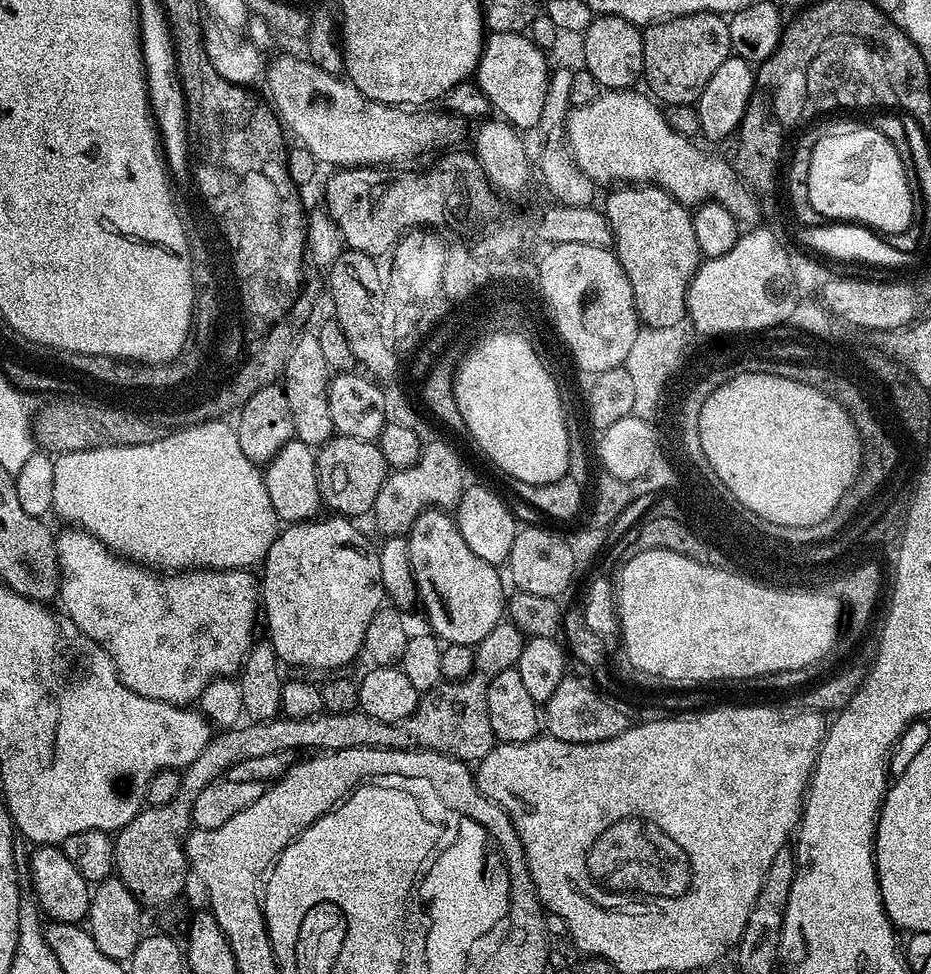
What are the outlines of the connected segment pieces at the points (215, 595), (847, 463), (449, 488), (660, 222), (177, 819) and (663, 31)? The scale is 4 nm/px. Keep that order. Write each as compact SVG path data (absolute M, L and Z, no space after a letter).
M68 526L65 527L65 529L64 533L59 533L59 535L56 536L56 557L60 559L59 603L64 603L64 605L62 605L63 611L72 619L74 626L78 626L78 630L82 630L82 634L86 634L94 642L98 642L108 651L110 658L116 663L116 672L125 686L148 698L188 706L193 702L199 701L202 690L206 690L206 686L210 681L217 678L232 678L241 671L248 652L251 651L254 643L252 631L256 628L256 612L258 616L262 608L262 592L258 587L257 577L255 580L255 578L251 576L253 574L251 571L185 570L171 574L161 574L159 571L138 564L134 560L125 560L123 556L117 556L116 553L113 552L111 548L106 547L97 536L91 536L91 534L84 531L83 528Z
M745 373L742 376L727 380L723 391L717 392L712 400L708 401L707 408L704 408L703 419L704 446L711 456L716 471L724 477L724 486L736 492L749 508L764 513L769 520L780 521L782 524L812 524L812 521L820 520L828 513L836 499L844 499L844 496L851 490L857 477L861 475L862 465L865 463L866 444L861 439L859 430L852 420L850 413L844 408L843 403L827 392L820 392L814 386L804 385L802 382L790 378L778 377L772 373Z
M432 440L423 445L420 460L414 466L389 471L388 476L382 482L382 490L378 490L378 498L374 502L371 515L376 516L376 528L381 532L381 537L404 536L412 528L412 523L417 520L428 508L441 510L455 509L460 503L466 487L464 481L464 464L460 456L444 440Z
M654 184L616 186L609 192L612 193L605 198L602 211L612 231L611 247L622 262L622 270L626 270L626 278L632 286L641 325L650 328L674 326L683 307L684 285L688 281L688 275L694 275L702 263L698 238L694 238L692 212L685 205L679 204L666 189Z
M175 803L145 807L126 827L115 833L116 863L115 875L140 901L145 909L164 908L172 904L184 892L190 880L188 853L184 851L184 841L190 831L190 812L187 807L175 808Z
M699 12L676 16L661 24L650 24L643 29L644 74L647 91L657 101L669 104L695 105L706 82L714 78L714 70L726 62L732 52L728 21L719 12Z

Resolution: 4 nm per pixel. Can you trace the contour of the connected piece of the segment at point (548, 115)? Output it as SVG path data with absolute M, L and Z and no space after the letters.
M560 68L551 73L548 78L548 93L546 94L546 102L544 103L544 109L542 110L542 124L546 129L552 128L548 132L548 137L544 140L544 149L540 152L540 168L538 164L538 172L544 175L544 184L546 187L552 191L552 196L557 205L563 206L565 208L586 208L593 203L592 195L598 192L597 185L593 184L592 179L586 175L583 170L576 164L575 158L572 157L572 150L569 141L566 139L565 124L568 119L568 114L572 108L572 103L570 102L570 82L572 81L573 69Z

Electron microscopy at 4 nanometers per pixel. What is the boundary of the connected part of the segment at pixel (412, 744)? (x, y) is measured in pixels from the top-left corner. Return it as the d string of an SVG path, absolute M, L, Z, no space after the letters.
M508 623L512 624L496 624L494 630L490 630L490 634L486 634L486 638L475 645L474 663L467 676L455 682L441 683L439 688L423 693L414 714L410 714L402 722L378 722L378 718L370 718L370 714L359 710L346 714L325 711L321 715L302 720L277 718L257 723L248 722L215 735L206 750L202 750L202 754L188 768L183 769L179 791L188 795L188 798L195 798L204 787L215 785L235 763L276 753L289 754L295 748L312 748L308 750L319 750L321 753L351 748L425 748L431 752L453 756L455 760L484 760L486 754L496 749L498 743L494 726L490 726L488 687L494 678L498 678L498 674L502 674L502 670L515 668L526 639L519 623Z

